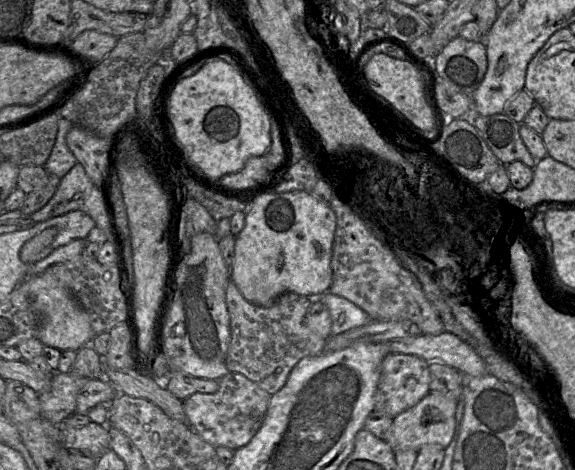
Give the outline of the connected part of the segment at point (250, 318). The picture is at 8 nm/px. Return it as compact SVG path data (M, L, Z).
M229 280L226 304L231 328L226 354L227 368L229 372L240 373L257 383L270 395L285 385L289 373L299 360L324 352L327 339L313 332L306 324L306 314L311 305L307 296L288 292L282 294L273 305L262 307L247 301L234 282Z

